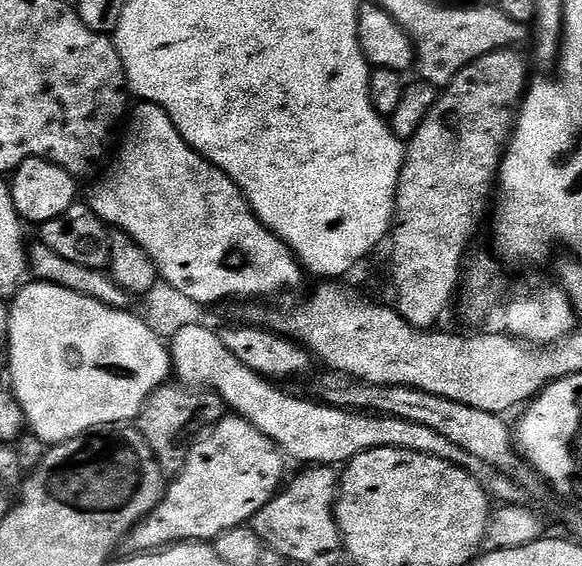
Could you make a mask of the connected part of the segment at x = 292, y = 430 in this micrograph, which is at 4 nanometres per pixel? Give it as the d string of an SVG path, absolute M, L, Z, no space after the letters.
M197 324L182 326L170 339L170 355L172 371L179 383L190 388L211 390L217 397L220 395L232 407L229 409L235 415L246 418L273 440L289 461L301 460L304 466L343 466L366 450L402 448L449 460L451 464L458 464L473 474L481 471L480 461L426 426L399 420L397 416L334 408L331 404L317 402L312 398L303 400L300 396L287 396L280 389L283 387L269 382L250 370L250 366L238 362L238 358L234 358L234 354L222 346L219 331L203 329Z

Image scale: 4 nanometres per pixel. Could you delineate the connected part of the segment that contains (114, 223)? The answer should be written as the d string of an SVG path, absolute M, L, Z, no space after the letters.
M137 103L131 109L130 115L126 120L126 127L123 129L124 137L120 140L120 149L116 152L116 157L112 160L112 165L104 172L104 177L93 186L88 192L86 203L89 208L94 210L94 214L98 214L98 218L103 220L105 224L113 229L130 234L130 238L134 238L134 242L138 242L138 246L142 246L142 250L146 250L146 254L150 254L150 258L156 264L157 273L163 280L170 283L177 290L182 290L189 298L194 298L195 302L207 306L216 306L219 300L228 300L231 296L276 296L287 293L289 290L296 290L300 284L300 279L306 276L305 269L297 260L294 253L290 250L290 246L286 246L286 242L282 242L274 235L273 232L257 216L252 213L252 208L248 204L248 200L230 177L222 170L218 170L204 156L199 156L190 145L182 138L182 134L178 134L178 130L174 126L174 122L170 122L170 114L166 114L166 110L162 110L156 104Z

